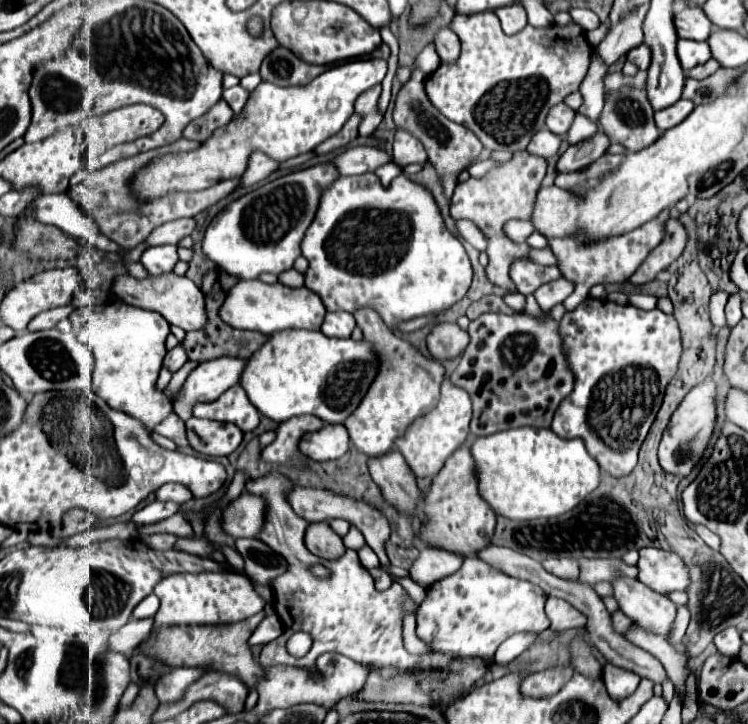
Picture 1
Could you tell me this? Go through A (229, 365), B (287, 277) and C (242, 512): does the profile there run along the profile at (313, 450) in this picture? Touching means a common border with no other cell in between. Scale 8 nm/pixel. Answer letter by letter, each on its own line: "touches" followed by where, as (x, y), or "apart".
A: apart
B: apart
C: apart

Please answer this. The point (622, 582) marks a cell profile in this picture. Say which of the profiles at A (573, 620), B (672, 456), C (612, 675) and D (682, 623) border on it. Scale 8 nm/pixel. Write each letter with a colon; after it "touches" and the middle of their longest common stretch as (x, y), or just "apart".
A: apart
B: apart
C: apart
D: touches (672, 622)

